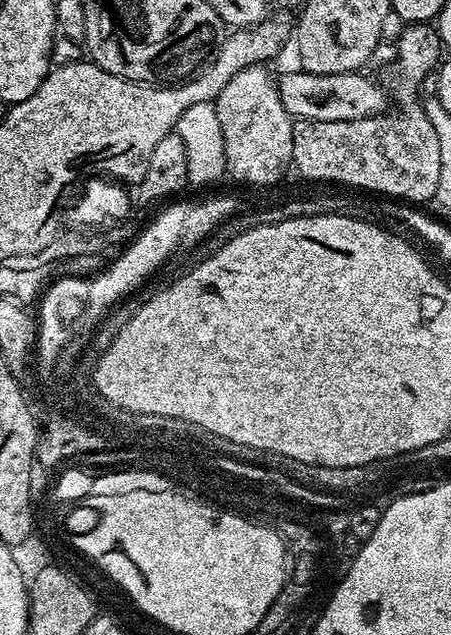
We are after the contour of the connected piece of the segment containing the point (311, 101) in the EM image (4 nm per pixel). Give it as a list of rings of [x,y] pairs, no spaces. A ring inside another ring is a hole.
[[[304,69],[289,71],[276,80],[277,92],[281,95],[289,114],[301,121],[359,121],[380,115],[386,110],[385,91],[365,73],[348,71],[334,75],[316,75]]]

